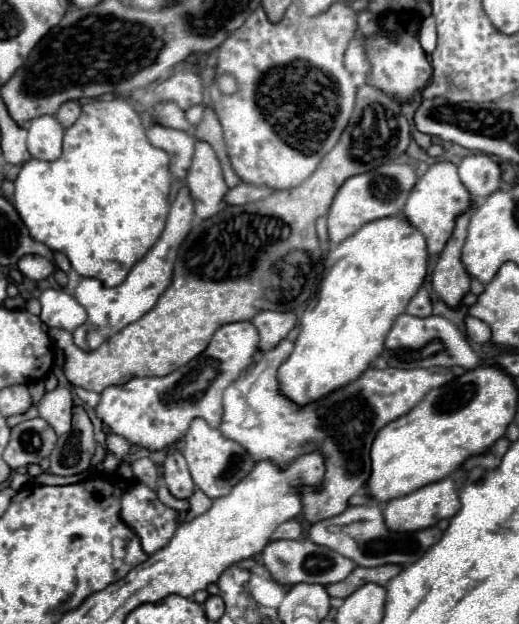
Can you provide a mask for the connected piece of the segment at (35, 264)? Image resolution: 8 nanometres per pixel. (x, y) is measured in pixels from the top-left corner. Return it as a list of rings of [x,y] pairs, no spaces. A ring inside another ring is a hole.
[[[37,255],[23,257],[23,259],[19,261],[19,269],[21,269],[23,275],[27,275],[29,279],[35,279],[35,281],[49,277],[49,275],[55,271],[55,267],[53,267],[53,263],[51,263],[49,259],[37,257]]]

